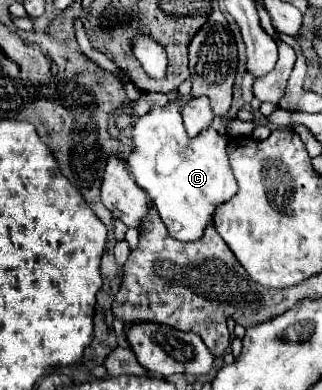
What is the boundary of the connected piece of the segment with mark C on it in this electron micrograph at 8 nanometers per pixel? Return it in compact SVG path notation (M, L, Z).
M173 98L165 106L151 106L149 112L143 114L133 124L131 140L133 140L133 150L127 156L129 170L135 176L135 182L153 200L169 234L181 242L199 240L199 236L203 236L203 228L211 222L213 208L221 202L227 202L237 192L237 184L235 184L233 172L227 162L227 154L225 154L227 138L219 134L215 128L205 128L195 138L187 136L183 120L181 120L181 98Z

